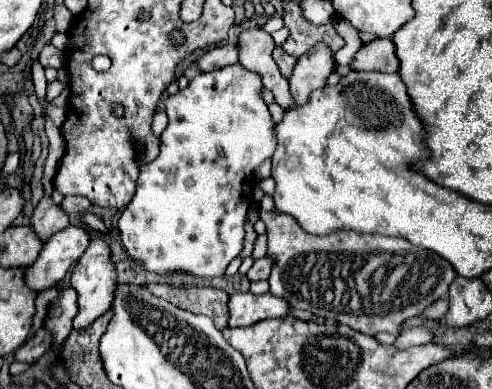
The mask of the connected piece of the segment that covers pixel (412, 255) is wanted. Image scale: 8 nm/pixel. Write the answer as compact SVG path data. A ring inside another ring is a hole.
M261 211L261 220L267 227L267 255L273 259L269 275L271 293L289 301L293 309L307 309L319 317L319 321L331 321L349 325L361 333L391 333L399 335L399 325L411 317L417 317L433 301L447 297L451 281L457 277L453 265L433 251L423 251L401 237L385 235L357 235L353 231L335 231L319 237L305 233L305 229L291 217L279 211Z

